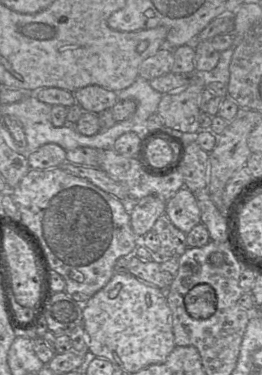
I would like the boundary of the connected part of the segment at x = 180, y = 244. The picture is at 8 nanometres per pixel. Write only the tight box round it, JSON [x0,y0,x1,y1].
[152,214,188,264]

